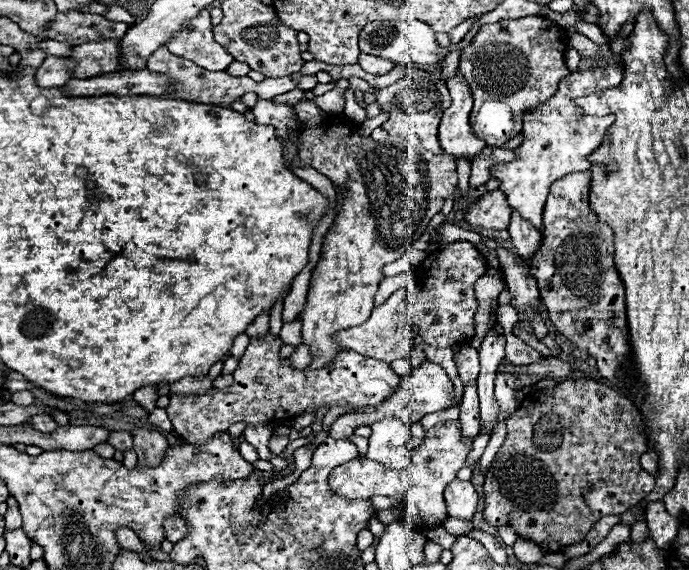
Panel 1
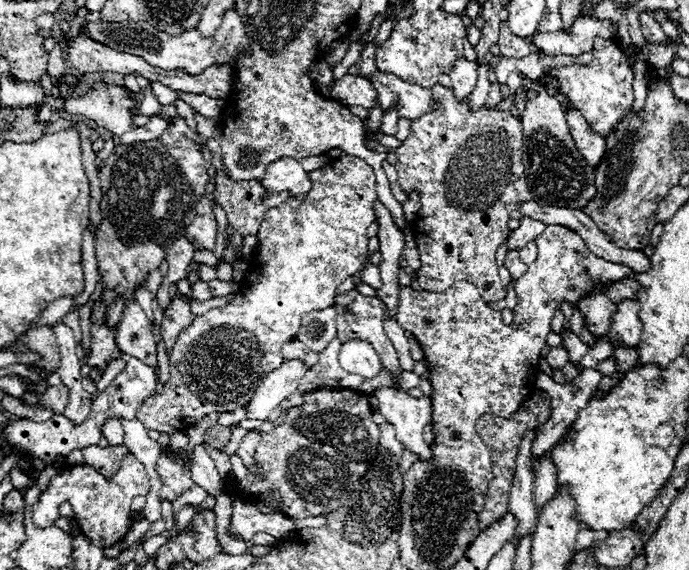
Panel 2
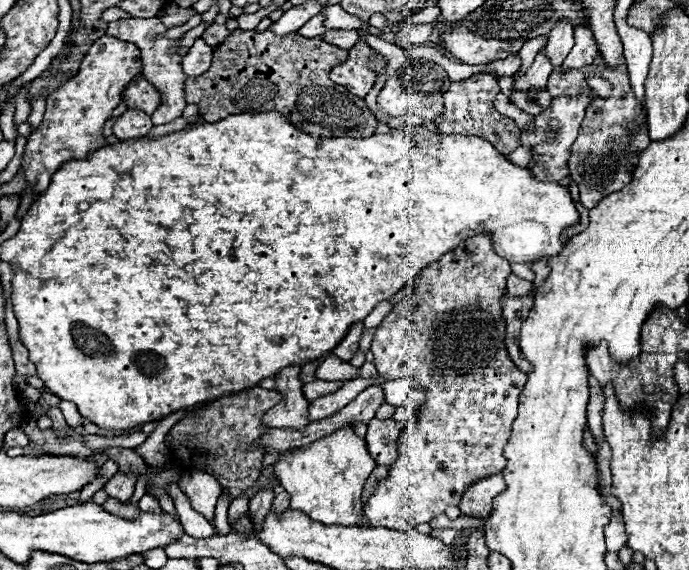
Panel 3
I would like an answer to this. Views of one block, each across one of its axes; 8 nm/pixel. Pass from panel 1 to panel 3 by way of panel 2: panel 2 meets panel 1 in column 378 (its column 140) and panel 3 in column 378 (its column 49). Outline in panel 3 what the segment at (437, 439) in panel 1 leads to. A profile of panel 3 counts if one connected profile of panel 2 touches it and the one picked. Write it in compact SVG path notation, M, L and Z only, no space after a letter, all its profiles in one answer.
M480 234L480 236L474 236L466 242L462 242L456 250L448 252L446 256L442 256L440 262L434 262L430 266L426 266L422 270L422 274L418 274L418 284L414 286L414 292L408 296L406 302L398 302L392 312L382 320L382 324L376 328L374 332L374 340L372 340L372 354L374 354L374 364L378 368L378 374L380 378L390 378L390 380L396 380L396 378L414 378L418 380L418 384L424 388L426 392L426 404L416 412L418 418L414 424L410 424L408 428L404 428L402 436L400 436L400 456L396 460L396 466L390 470L390 474L376 486L374 494L368 498L366 506L364 506L364 514L368 518L368 524L370 526L382 526L382 528L394 528L394 530L406 530L406 528L416 528L418 524L422 522L430 522L434 516L438 514L444 514L444 508L448 506L458 506L460 500L462 500L462 494L466 492L468 486L472 486L474 482L486 478L486 476L492 476L492 474L500 474L506 466L506 460L502 456L502 450L508 442L508 436L510 436L510 424L516 416L516 410L518 410L518 396L520 396L520 390L526 382L526 374L522 370L518 370L514 366L514 362L508 358L508 352L506 352L506 344L504 344L504 332L506 332L506 324L504 324L504 318L502 318L502 308L500 308L500 298L504 296L506 292L506 278L510 276L510 264L508 260L502 260L494 250L492 250L492 242L490 242L490 236L486 234Z

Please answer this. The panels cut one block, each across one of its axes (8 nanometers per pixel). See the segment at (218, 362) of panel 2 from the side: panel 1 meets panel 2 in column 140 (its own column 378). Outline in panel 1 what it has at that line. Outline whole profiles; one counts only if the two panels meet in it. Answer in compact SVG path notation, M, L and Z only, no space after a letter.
M424 360L418 368L412 368L408 376L404 376L398 384L398 388L378 406L374 408L364 408L358 412L348 412L338 416L332 426L330 426L330 436L332 438L348 438L350 434L354 434L354 430L358 426L372 426L384 418L398 418L404 424L412 424L412 422L420 422L420 418L424 418L426 414L434 414L440 410L446 410L450 406L454 406L454 386L452 380L448 378L446 370L430 360Z

